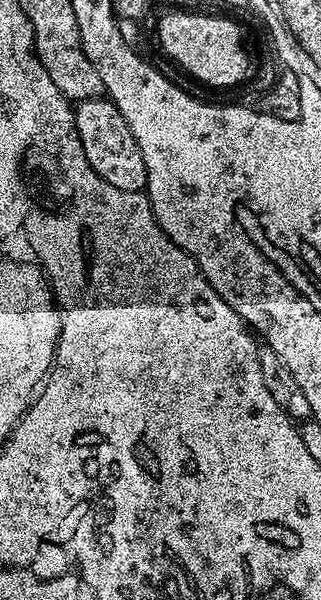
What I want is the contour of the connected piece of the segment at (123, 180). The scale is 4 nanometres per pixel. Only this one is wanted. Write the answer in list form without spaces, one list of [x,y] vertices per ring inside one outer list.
[[[106,97],[94,98],[78,103],[74,107],[77,136],[81,136],[81,148],[85,148],[85,160],[113,188],[121,188],[121,192],[146,191],[147,169],[145,156],[141,156],[141,148],[137,140],[133,140],[133,132],[129,132],[129,124],[125,124],[125,116]]]

